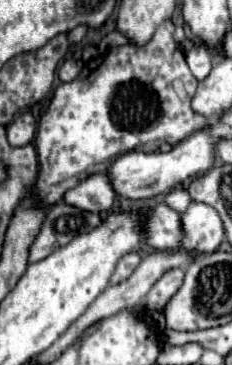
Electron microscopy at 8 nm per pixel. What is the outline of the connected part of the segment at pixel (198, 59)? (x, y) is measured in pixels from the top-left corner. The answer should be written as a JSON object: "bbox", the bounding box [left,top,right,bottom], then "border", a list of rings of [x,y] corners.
{"bbox":[185,46,213,80],"border":[[[193,46],[189,52],[185,52],[185,56],[193,76],[197,80],[205,80],[213,68],[213,56],[209,54],[209,50],[205,46]]]}

